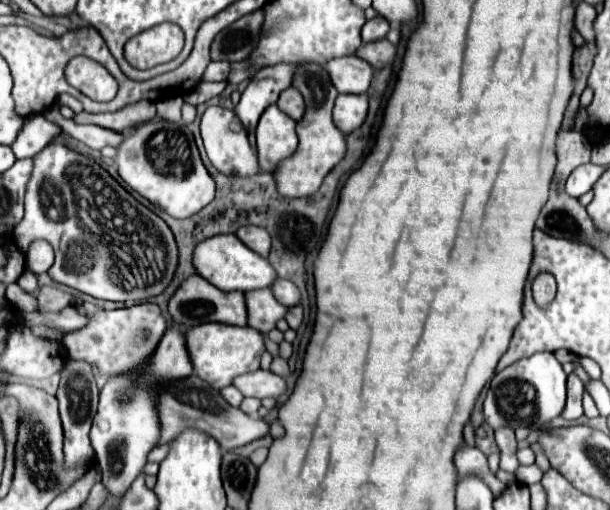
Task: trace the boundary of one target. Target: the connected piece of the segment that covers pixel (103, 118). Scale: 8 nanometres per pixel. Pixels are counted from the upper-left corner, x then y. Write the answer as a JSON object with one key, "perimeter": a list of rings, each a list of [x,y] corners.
{"perimeter":[[[138,101],[138,103],[126,105],[120,111],[112,111],[112,113],[86,113],[86,111],[82,111],[74,117],[76,123],[92,123],[92,125],[106,127],[106,129],[120,131],[120,133],[134,129],[136,125],[148,123],[152,119],[156,119],[156,107],[152,101]]]}

